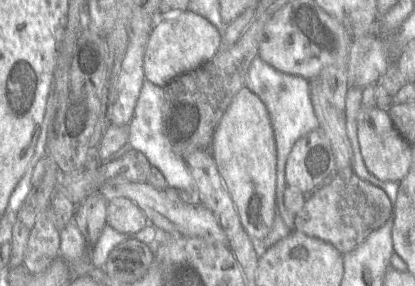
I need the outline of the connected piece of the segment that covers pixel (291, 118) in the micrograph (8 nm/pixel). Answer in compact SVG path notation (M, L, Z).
M257 56L249 67L245 86L261 99L270 116L277 154L276 210L288 229L293 231L295 216L289 213L284 205L284 191L288 186L286 183L286 162L294 144L304 135L319 129L319 122L310 95L310 81L301 76L279 71Z

